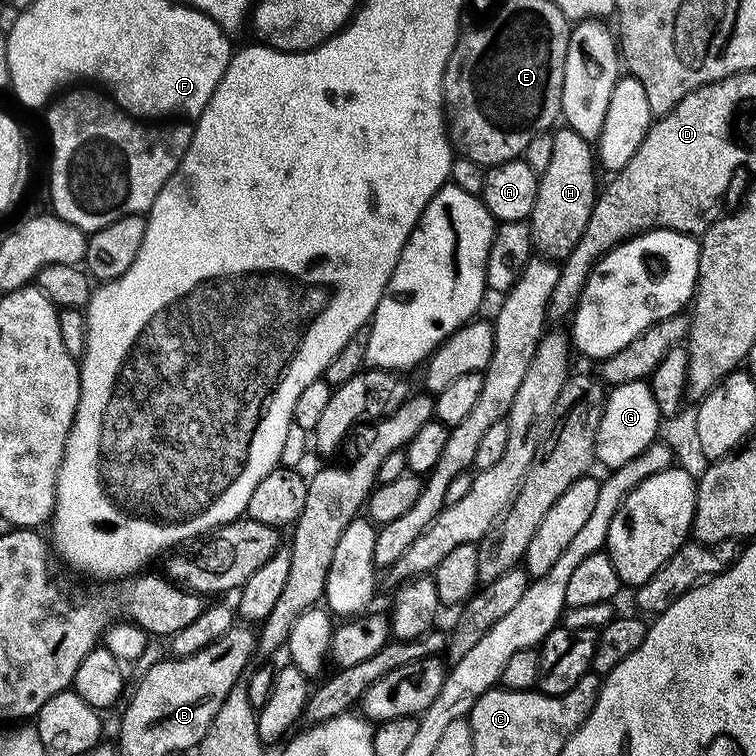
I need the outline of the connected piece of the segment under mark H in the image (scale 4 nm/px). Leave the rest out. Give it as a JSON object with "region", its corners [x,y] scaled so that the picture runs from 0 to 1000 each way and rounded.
{"region":[[[741,167],[730,175],[733,198],[728,198],[728,214],[722,225],[713,229],[712,262],[701,287],[704,298],[704,327],[716,340],[745,347],[765,325],[775,294],[791,263],[788,228],[791,214],[786,208],[784,187],[770,183],[759,171]]]}

